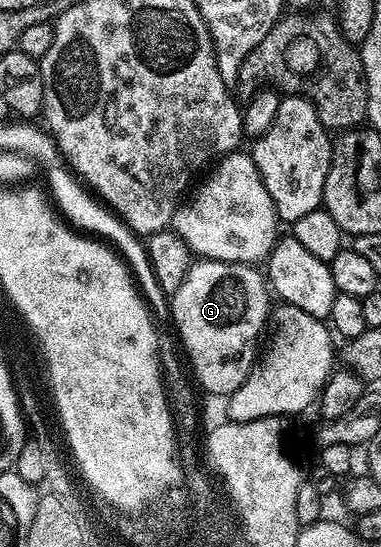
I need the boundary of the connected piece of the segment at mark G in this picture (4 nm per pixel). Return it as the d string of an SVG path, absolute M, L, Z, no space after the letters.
M194 260L191 271L187 271L187 279L183 279L183 287L171 294L171 309L176 314L178 330L181 331L182 344L188 360L192 364L193 374L207 393L228 397L234 393L247 379L253 370L255 358L259 353L257 340L267 329L271 317L271 289L267 277L260 268L253 265L240 265L234 261Z

